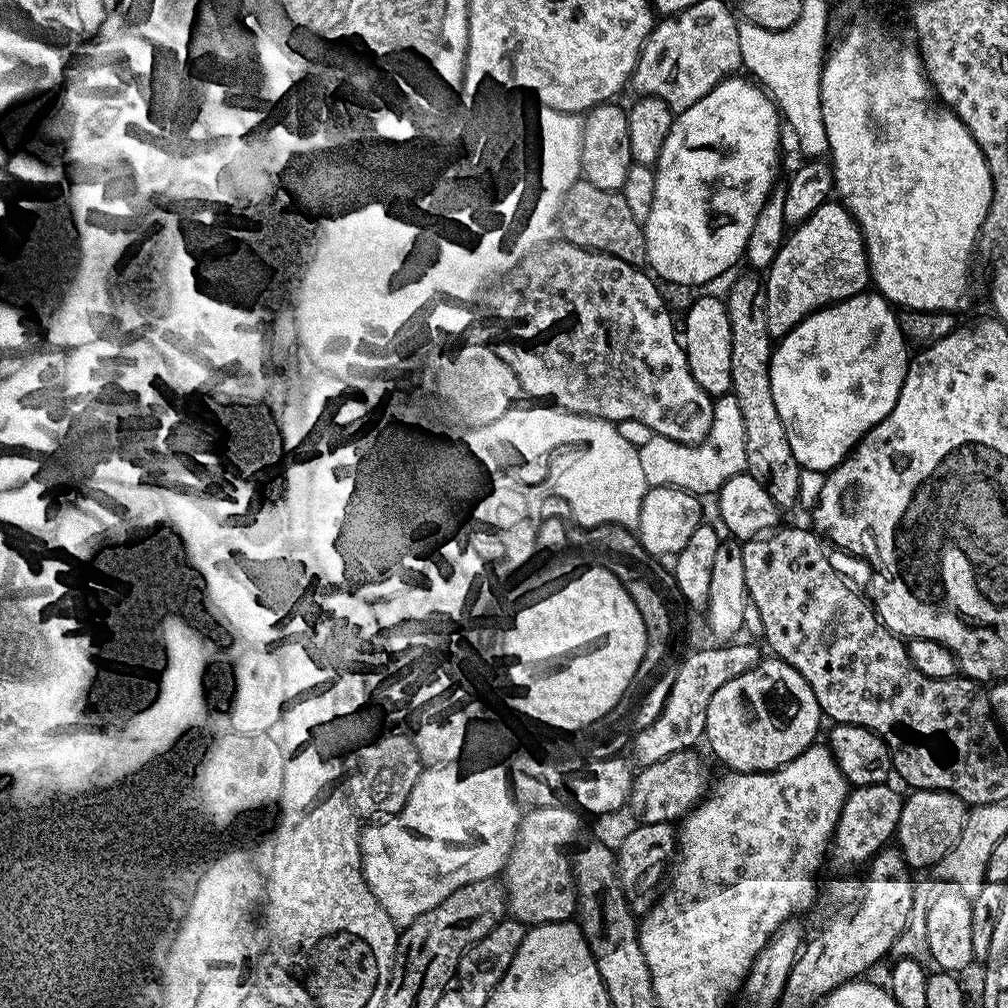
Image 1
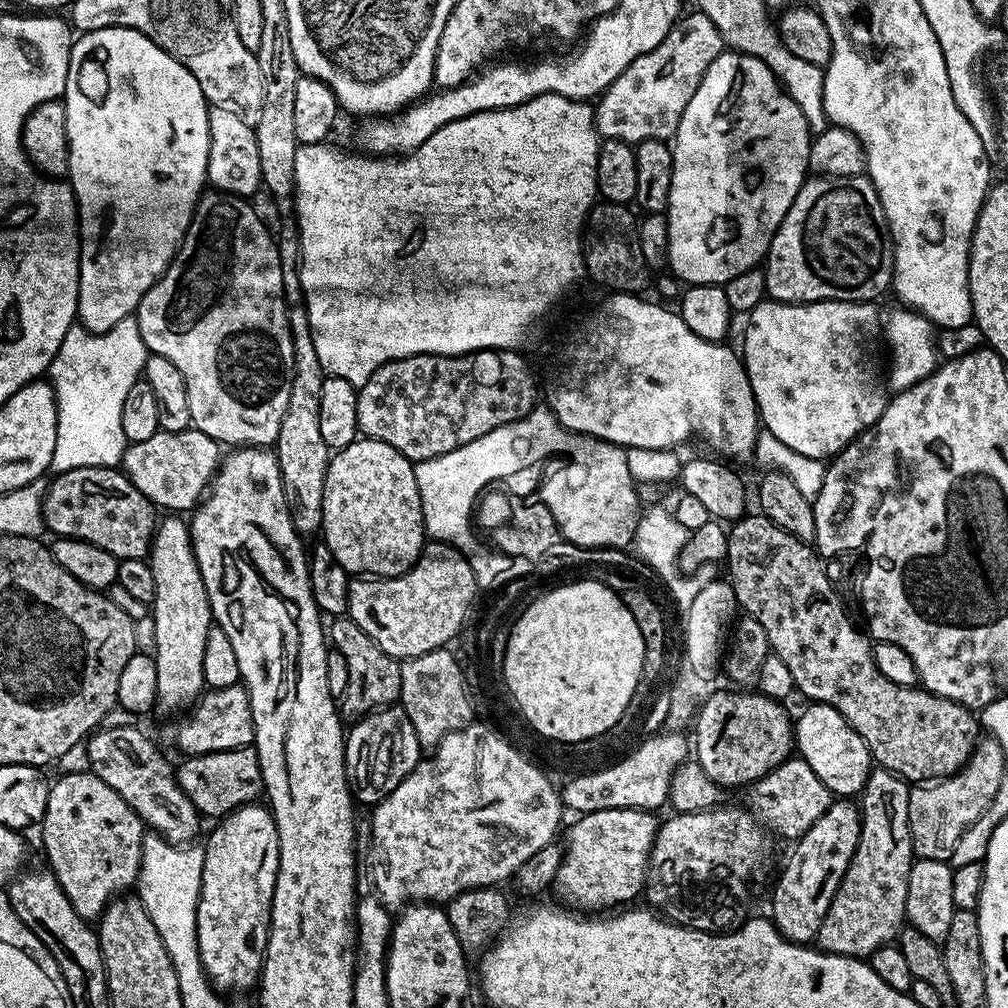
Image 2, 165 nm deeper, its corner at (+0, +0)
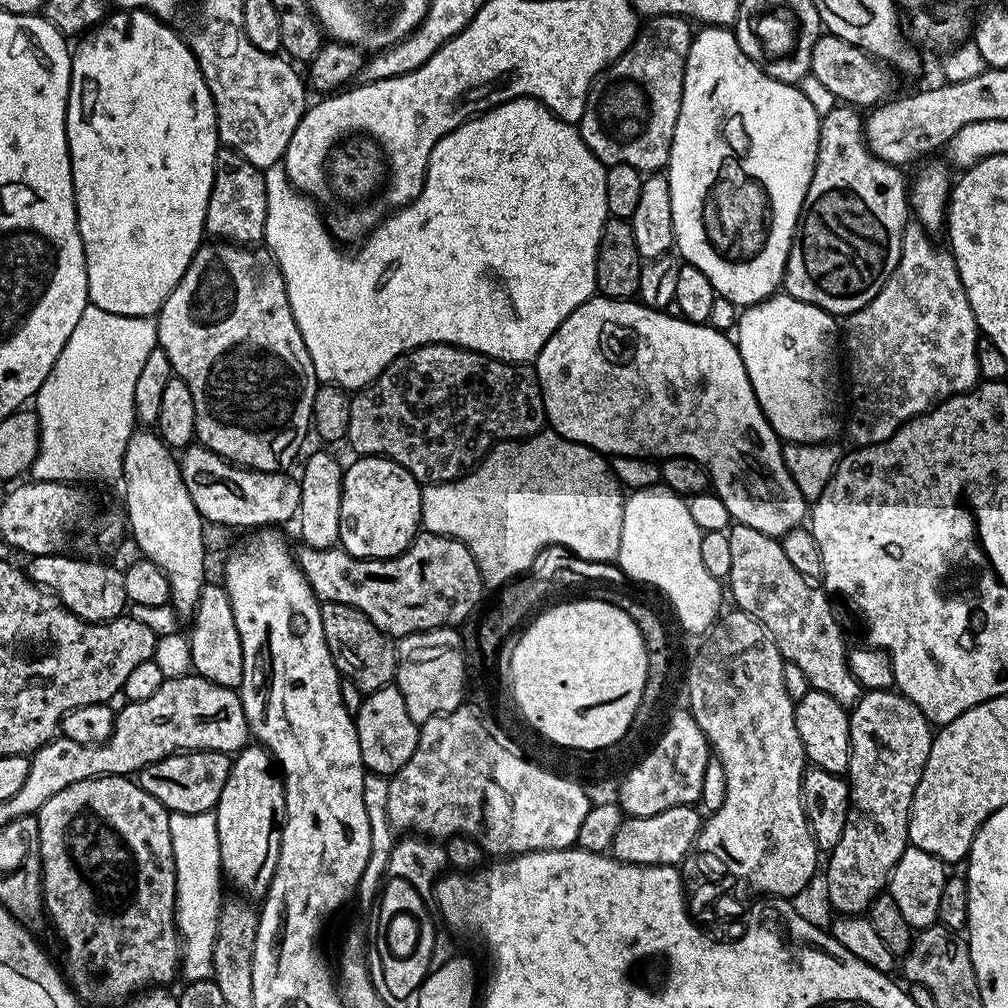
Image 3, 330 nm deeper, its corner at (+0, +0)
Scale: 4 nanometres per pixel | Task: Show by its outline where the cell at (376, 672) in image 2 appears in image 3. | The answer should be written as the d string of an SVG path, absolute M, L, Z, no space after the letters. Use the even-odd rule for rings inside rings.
M321 603L322 634L332 660L343 679L354 682L362 693L377 692L389 687L396 679L396 644L362 610L345 604Z

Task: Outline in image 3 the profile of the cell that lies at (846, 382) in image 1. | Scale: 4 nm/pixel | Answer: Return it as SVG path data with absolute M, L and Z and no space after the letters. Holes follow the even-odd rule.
M777 294L769 296L761 304L747 305L739 313L734 339L760 408L781 441L823 444L836 438L832 436L839 432L841 435L842 412L836 409L836 392L832 389L832 383L836 380L836 352L838 356L842 344L837 317L810 302L796 300L787 294Z

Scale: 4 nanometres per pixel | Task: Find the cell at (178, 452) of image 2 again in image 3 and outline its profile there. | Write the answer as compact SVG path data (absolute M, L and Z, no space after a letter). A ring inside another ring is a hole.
M196 442L183 449L179 457L182 482L186 482L186 490L190 490L190 498L194 498L194 506L200 517L209 525L221 524L224 528L248 528L244 530L259 530L267 526L284 526L287 520L297 519L302 490L300 481L295 475L283 472L259 472L253 468L241 468L214 454L203 444Z

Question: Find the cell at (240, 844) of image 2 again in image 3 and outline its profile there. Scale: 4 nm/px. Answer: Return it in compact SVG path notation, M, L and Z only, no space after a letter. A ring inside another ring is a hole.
M256 742L249 743L235 753L230 778L226 778L222 798L218 798L214 809L223 879L227 883L229 880L240 891L237 893L249 901L263 901L274 878L285 810L284 781L278 775L277 765L267 748Z

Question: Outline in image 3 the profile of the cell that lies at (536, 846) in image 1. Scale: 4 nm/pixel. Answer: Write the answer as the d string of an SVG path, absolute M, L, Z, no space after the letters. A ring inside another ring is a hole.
M679 804L670 810L662 810L662 814L626 818L618 834L614 834L611 855L623 864L679 865L692 851L696 843L696 835L700 833L702 816L699 811L696 813L696 810L693 805Z

